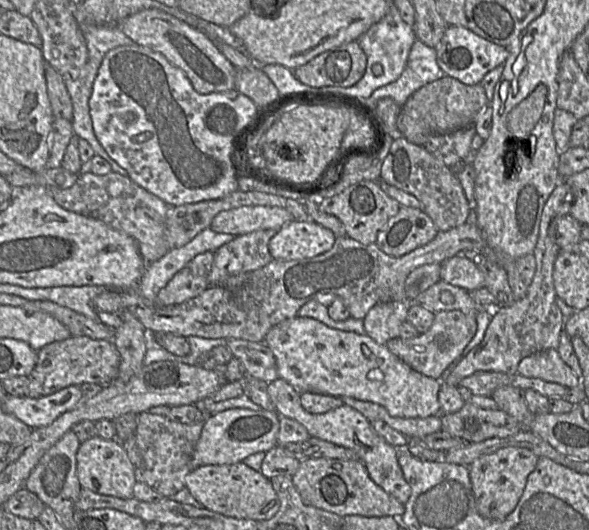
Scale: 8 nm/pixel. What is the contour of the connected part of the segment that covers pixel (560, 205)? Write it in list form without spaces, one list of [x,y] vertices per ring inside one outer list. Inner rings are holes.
[[[563,179],[552,191],[543,207],[538,239],[533,251],[536,270],[525,297],[516,300],[509,307],[495,308],[483,340],[464,356],[450,374],[440,380],[441,382],[458,386],[463,378],[477,372],[516,374],[523,358],[546,349],[557,350],[560,334],[567,319],[556,304],[553,271],[560,248],[555,242],[555,233],[558,221],[569,215],[572,203],[573,192]]]

